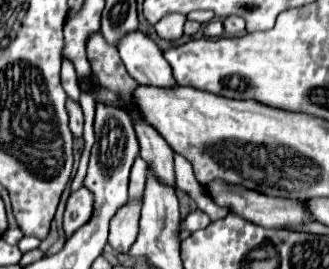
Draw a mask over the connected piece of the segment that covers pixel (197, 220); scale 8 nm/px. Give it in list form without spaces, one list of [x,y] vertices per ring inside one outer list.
[[[200,210],[190,212],[188,218],[182,220],[182,228],[184,228],[184,230],[190,230],[190,232],[200,230],[200,228],[206,228],[208,224],[210,224],[210,218],[208,218],[204,212],[200,212]]]

